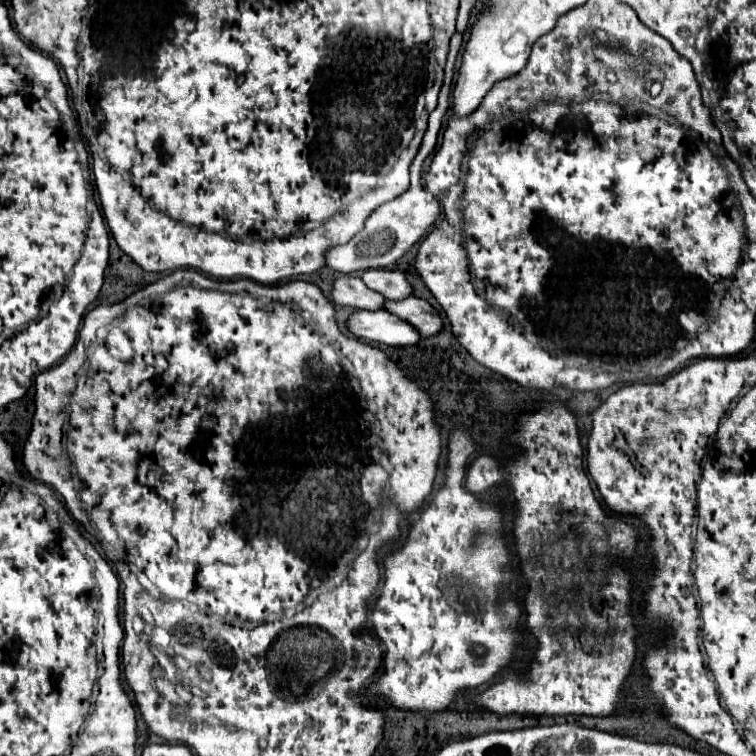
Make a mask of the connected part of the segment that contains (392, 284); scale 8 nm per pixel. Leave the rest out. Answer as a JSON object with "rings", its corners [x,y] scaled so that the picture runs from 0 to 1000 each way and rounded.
{"rings":[[[484,357],[479,362],[479,370],[492,384],[508,389],[513,397],[532,397],[548,389],[548,381],[540,373],[537,362],[526,357]]]}

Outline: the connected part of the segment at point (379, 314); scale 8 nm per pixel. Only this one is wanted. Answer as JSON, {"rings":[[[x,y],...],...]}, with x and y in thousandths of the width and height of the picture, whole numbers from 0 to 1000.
{"rings":[[[471,410],[460,423],[460,437],[476,450],[513,458],[545,458],[556,450],[553,437],[542,426],[511,410]]]}

